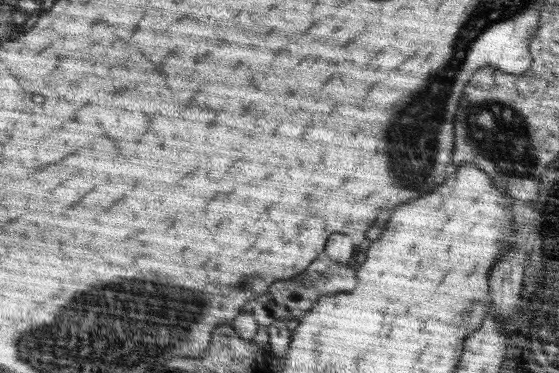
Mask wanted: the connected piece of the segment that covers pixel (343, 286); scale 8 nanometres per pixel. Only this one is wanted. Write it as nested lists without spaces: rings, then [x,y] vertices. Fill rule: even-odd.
[[[324,251],[307,269],[289,281],[275,283],[267,295],[259,295],[259,299],[252,301],[250,312],[258,327],[269,327],[275,321],[300,320],[305,311],[311,311],[317,305],[319,298],[327,293],[348,292],[358,283],[358,273],[355,264],[339,263],[331,259]]]

